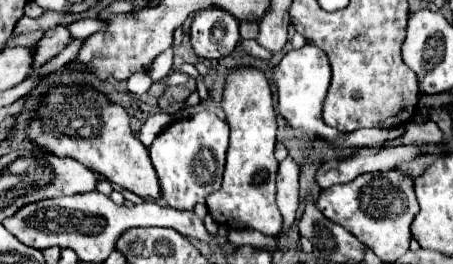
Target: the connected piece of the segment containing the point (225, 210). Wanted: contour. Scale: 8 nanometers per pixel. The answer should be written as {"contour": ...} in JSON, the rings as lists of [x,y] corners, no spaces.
{"contour":[[[255,66],[233,68],[225,76],[221,108],[227,124],[231,126],[231,144],[227,150],[223,186],[207,198],[209,214],[217,220],[217,224],[223,224],[231,230],[253,228],[265,236],[277,236],[283,222],[275,204],[275,176],[279,162],[273,156],[277,122],[271,82]]]}

